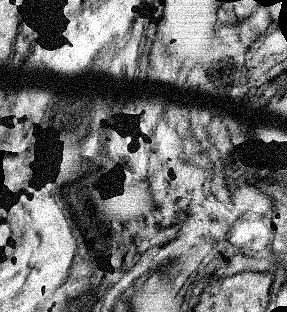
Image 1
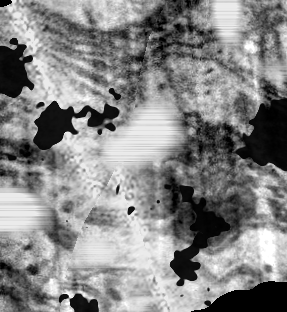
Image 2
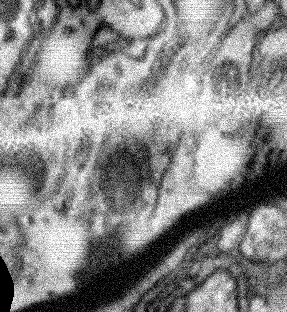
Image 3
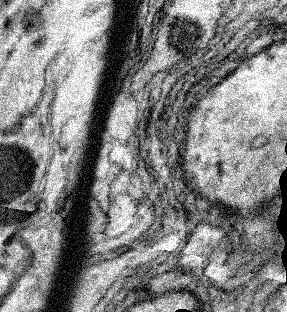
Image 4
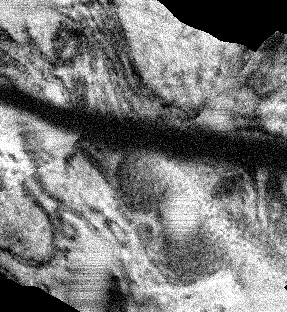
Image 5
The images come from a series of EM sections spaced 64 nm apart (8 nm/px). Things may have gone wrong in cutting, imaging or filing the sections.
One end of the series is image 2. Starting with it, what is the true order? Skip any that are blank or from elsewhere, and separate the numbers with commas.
2, 1, 5, 3, 4

